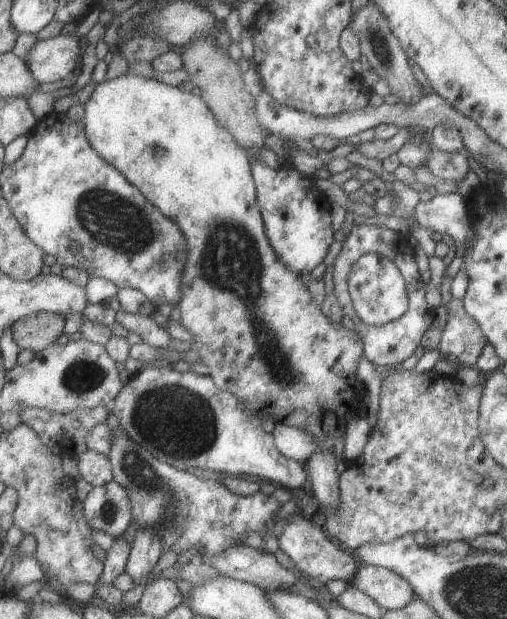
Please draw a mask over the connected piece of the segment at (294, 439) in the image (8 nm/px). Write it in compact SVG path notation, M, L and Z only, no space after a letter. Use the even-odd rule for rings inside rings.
M277 423L271 434L274 445L283 456L302 464L318 449L314 436L301 428Z

